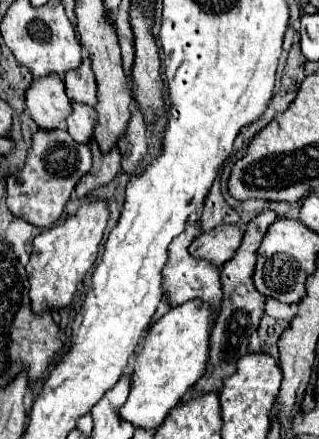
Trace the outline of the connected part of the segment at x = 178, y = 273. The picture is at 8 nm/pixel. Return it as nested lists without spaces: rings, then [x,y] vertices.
[[[188,222],[188,228],[184,230],[184,234],[176,236],[176,240],[172,240],[172,248],[170,248],[170,260],[168,260],[168,268],[164,270],[164,294],[168,296],[172,306],[184,304],[188,300],[200,298],[204,302],[208,302],[212,306],[212,310],[218,308],[220,298],[222,298],[222,290],[220,290],[220,270],[212,268],[212,264],[196,260],[188,254],[188,246],[190,242],[200,234],[200,224],[198,222]]]

